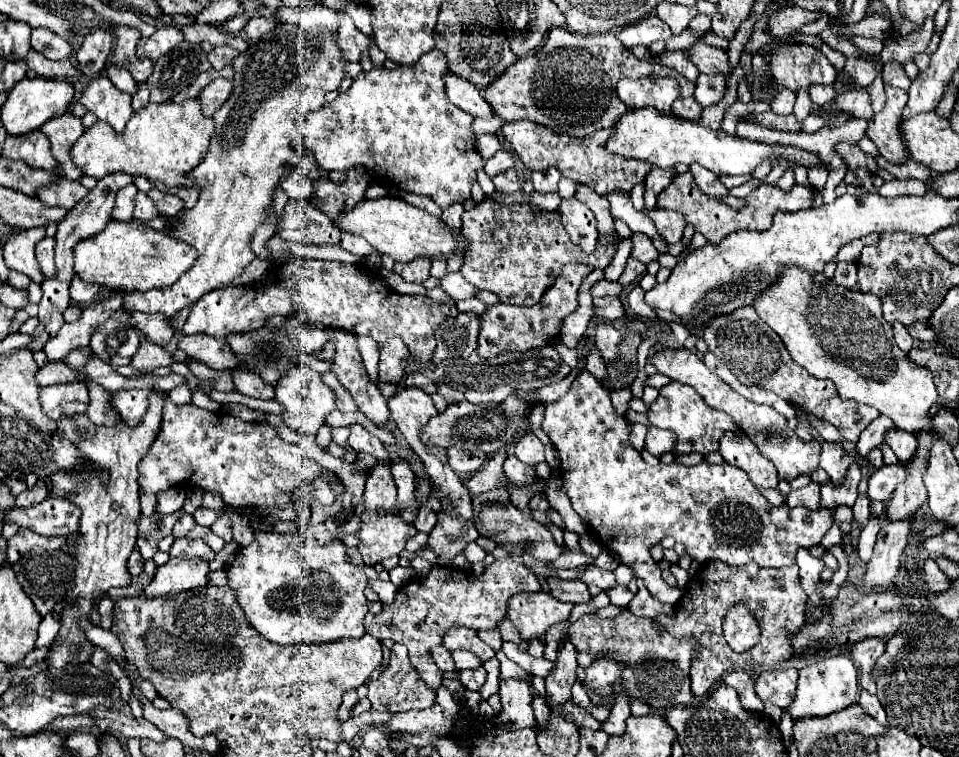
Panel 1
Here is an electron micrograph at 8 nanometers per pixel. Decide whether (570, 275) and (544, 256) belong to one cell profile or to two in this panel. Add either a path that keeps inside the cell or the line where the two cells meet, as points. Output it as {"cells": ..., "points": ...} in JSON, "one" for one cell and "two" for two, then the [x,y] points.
{"cells":"two","points":[[520,306],[533,307],[536,303],[539,303],[542,295],[555,283],[556,277],[560,274],[563,266],[568,263],[590,264],[595,270]]}

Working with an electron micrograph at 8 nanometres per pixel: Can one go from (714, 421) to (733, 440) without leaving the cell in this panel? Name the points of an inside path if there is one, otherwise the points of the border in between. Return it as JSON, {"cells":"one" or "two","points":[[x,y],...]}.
{"cells":"two","points":[[719,451],[720,437],[723,437],[725,432],[728,432],[729,430],[734,430],[737,426]]}

